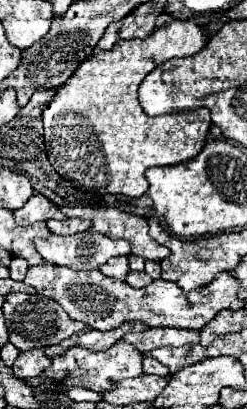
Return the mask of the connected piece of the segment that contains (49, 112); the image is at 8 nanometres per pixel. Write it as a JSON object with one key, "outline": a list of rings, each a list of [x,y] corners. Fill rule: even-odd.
{"outline":[[[172,20],[166,26],[154,30],[154,34],[148,38],[119,40],[108,52],[100,52],[98,56],[84,60],[72,78],[68,78],[68,82],[56,90],[54,98],[46,106],[46,122],[62,118],[62,114],[74,114],[74,118],[82,118],[72,126],[76,138],[80,138],[80,142],[102,142],[104,146],[110,174],[110,186],[106,186],[106,194],[140,198],[142,174],[150,166],[186,162],[202,150],[212,124],[210,112],[206,108],[152,118],[140,108],[136,92],[144,76],[156,66],[170,58],[192,56],[204,46],[206,36],[200,26],[196,26],[192,20]],[[92,134],[98,140],[92,140]]]}

